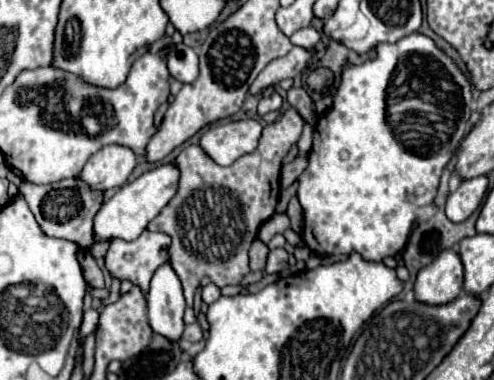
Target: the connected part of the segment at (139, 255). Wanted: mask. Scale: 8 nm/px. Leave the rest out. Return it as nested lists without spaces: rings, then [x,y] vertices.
[[[149,229],[135,241],[113,239],[105,255],[105,265],[113,277],[119,277],[121,281],[129,279],[147,293],[153,271],[169,261],[169,243],[169,235],[153,233]]]

